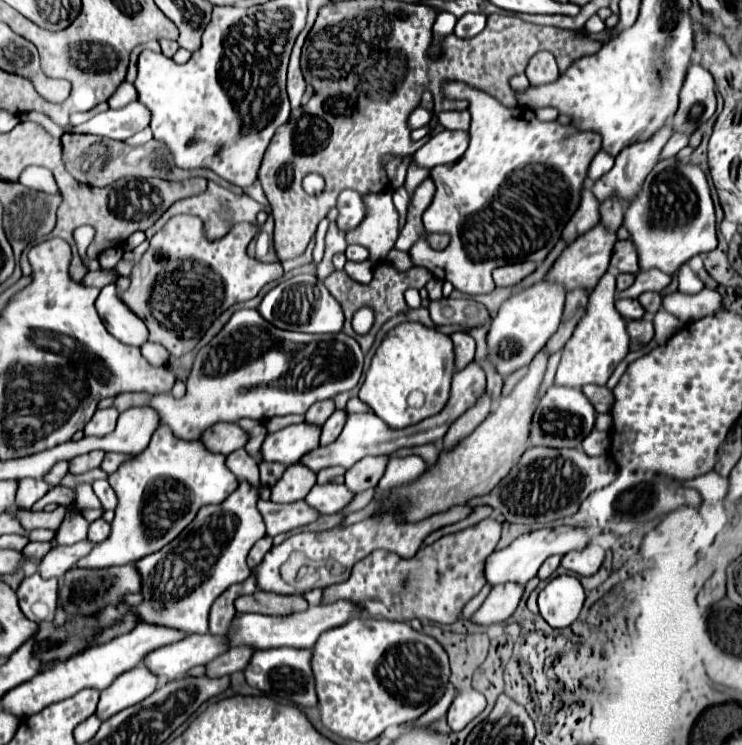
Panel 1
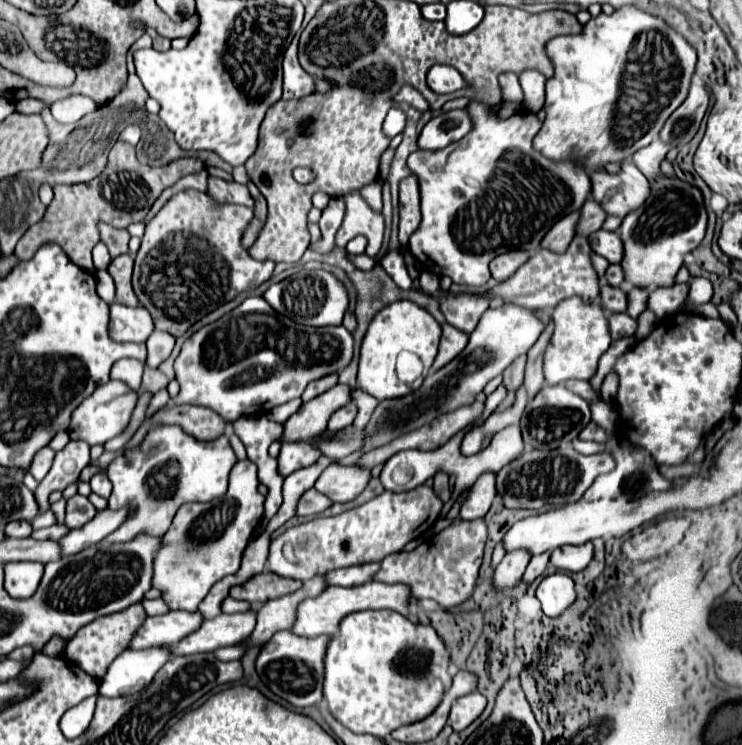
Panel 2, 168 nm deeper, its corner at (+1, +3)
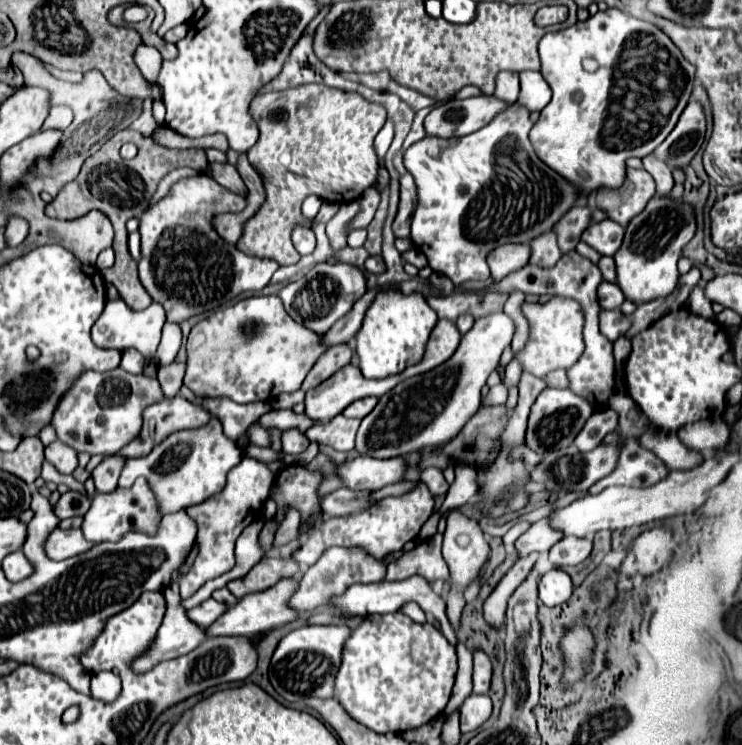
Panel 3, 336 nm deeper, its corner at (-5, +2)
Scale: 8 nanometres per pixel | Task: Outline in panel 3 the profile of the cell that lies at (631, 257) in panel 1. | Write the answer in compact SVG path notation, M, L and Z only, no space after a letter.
M611 219L601 221L601 223L593 223L583 235L581 239L591 245L595 251L599 251L601 255L609 255L613 257L623 241L623 227Z

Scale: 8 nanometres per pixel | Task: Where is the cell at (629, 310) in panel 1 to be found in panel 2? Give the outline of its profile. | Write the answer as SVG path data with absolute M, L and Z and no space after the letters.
M609 284L601 286L601 308L605 312L625 312L627 310L627 296L621 288L613 288Z

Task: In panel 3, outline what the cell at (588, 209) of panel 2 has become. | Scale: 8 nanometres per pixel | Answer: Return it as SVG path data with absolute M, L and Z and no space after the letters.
M575 205L571 211L553 227L559 237L559 247L563 253L573 251L575 245L581 241L583 231L591 225L591 211L585 205Z

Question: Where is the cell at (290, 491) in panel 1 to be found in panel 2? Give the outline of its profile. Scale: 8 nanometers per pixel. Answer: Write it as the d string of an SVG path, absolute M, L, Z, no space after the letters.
M283 442L279 458L277 458L279 472L283 476L287 476L293 470L311 466L319 456L321 456L321 452L317 452L317 448L313 448L309 442Z

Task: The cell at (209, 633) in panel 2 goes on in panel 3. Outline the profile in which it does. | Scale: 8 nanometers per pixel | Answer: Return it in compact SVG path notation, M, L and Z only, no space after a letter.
M299 575L293 579L281 579L275 587L261 591L261 593L251 593L243 599L239 599L237 605L229 607L205 633L207 637L259 637L261 633L267 633L269 629L281 627L285 623L291 623L297 619L293 609L287 607L287 601L291 593L295 593L299 585Z

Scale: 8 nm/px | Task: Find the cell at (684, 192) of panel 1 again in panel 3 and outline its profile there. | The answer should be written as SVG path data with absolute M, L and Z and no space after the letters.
M655 195L647 207L631 219L625 229L621 249L615 253L617 263L617 285L635 305L647 303L657 297L667 297L679 283L677 261L683 255L683 247L695 237L697 221L693 205L679 203L673 197Z

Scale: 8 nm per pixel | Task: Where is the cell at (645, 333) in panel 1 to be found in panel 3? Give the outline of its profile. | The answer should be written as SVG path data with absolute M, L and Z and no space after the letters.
M613 309L613 311L601 311L601 317L599 317L599 329L601 333L609 339L609 341L615 341L619 339L621 335L627 333L627 329L631 327L631 319L625 317L621 313L621 309Z

